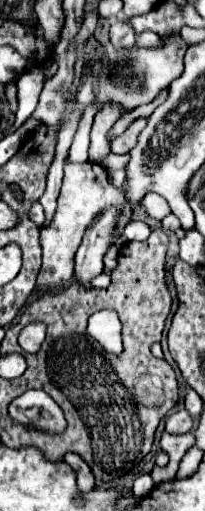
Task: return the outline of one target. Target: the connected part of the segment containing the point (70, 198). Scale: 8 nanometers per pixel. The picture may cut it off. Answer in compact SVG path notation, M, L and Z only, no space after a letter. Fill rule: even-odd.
M92 161L66 163L56 217L54 217L50 227L40 229L40 243L42 243L42 269L38 275L40 285L44 285L44 287L56 285L56 289L62 289L64 283L70 281L70 277L74 273L74 253L76 253L76 249L84 237L86 227L102 209L106 209L110 205L124 205L124 213L118 219L118 227L116 227L116 233L120 233L132 215L130 207L126 205L124 189L116 189L108 181L108 173L98 163L92 163Z

